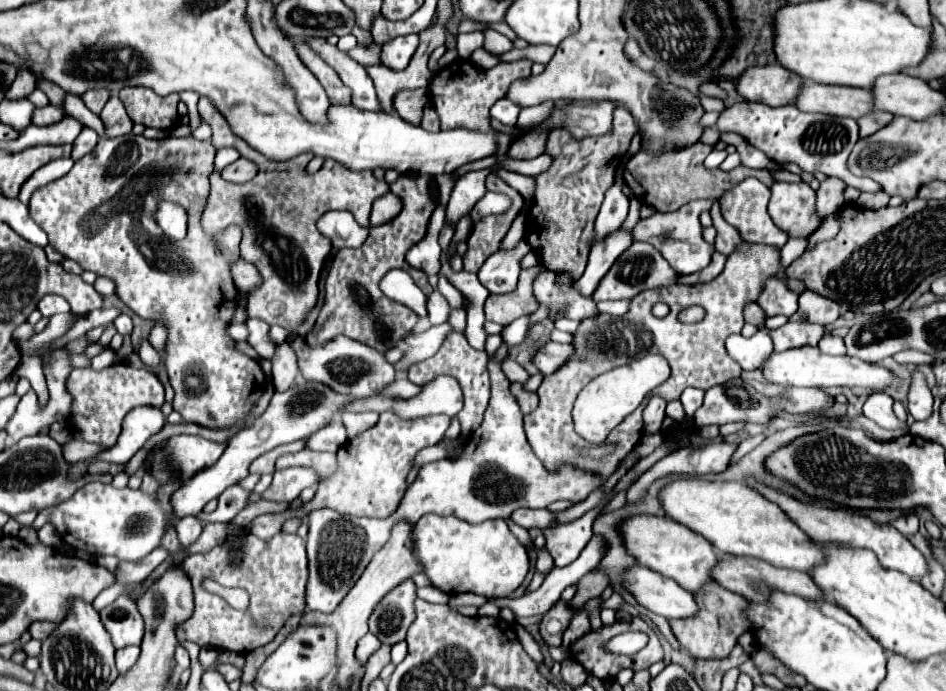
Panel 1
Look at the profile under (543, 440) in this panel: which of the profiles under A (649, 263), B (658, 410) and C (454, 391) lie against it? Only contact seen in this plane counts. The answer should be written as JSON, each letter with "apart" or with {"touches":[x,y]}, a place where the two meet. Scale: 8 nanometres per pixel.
{"A":{"touches":[645,289]},"B":{"touches":[642,418]},"C":"apart"}

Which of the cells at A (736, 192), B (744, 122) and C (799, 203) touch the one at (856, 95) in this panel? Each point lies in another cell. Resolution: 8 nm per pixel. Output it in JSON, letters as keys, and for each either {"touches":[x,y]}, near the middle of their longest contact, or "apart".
{"A":"apart","B":{"touches":[824,113]},"C":"apart"}

